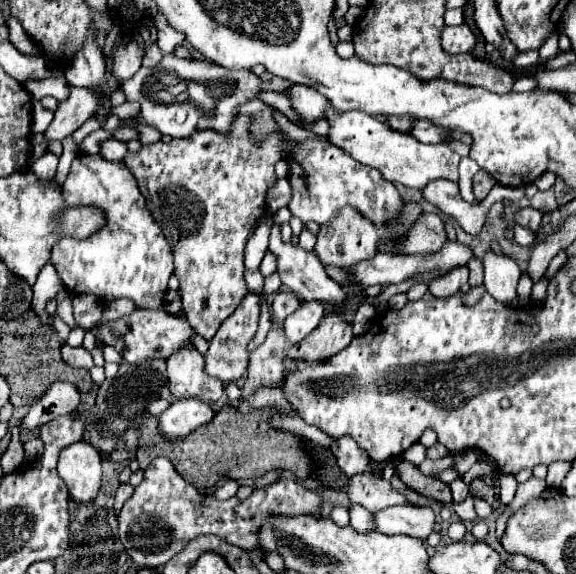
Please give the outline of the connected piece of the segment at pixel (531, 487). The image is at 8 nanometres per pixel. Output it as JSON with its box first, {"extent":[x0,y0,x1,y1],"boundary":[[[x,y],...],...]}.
{"extent":[497,476,547,538],"boundary":[[[531,476],[531,478],[529,478],[527,482],[523,482],[523,484],[519,484],[517,494],[515,494],[515,500],[513,500],[509,506],[505,506],[505,512],[497,518],[497,538],[501,538],[501,534],[503,534],[505,524],[507,524],[507,518],[509,518],[515,510],[523,508],[529,500],[537,498],[545,488],[547,488],[545,480],[537,480],[535,476]]]}

